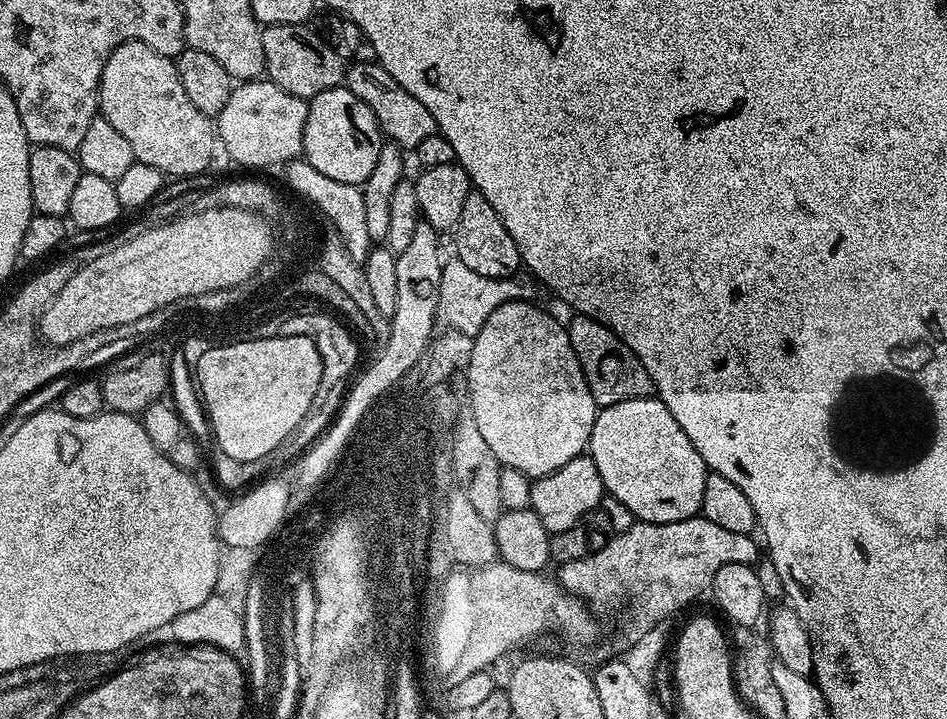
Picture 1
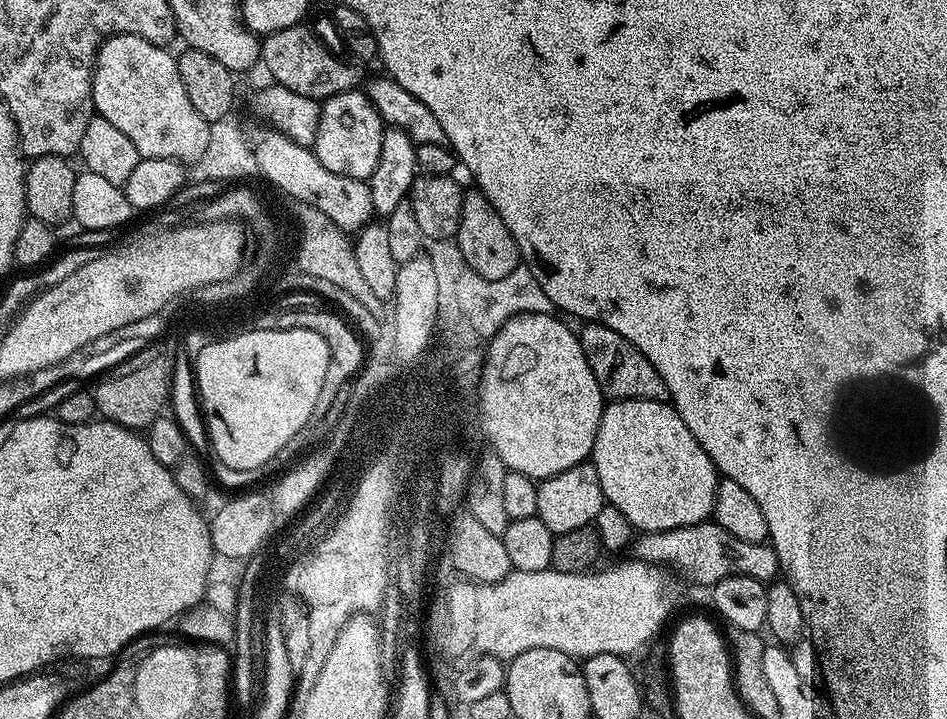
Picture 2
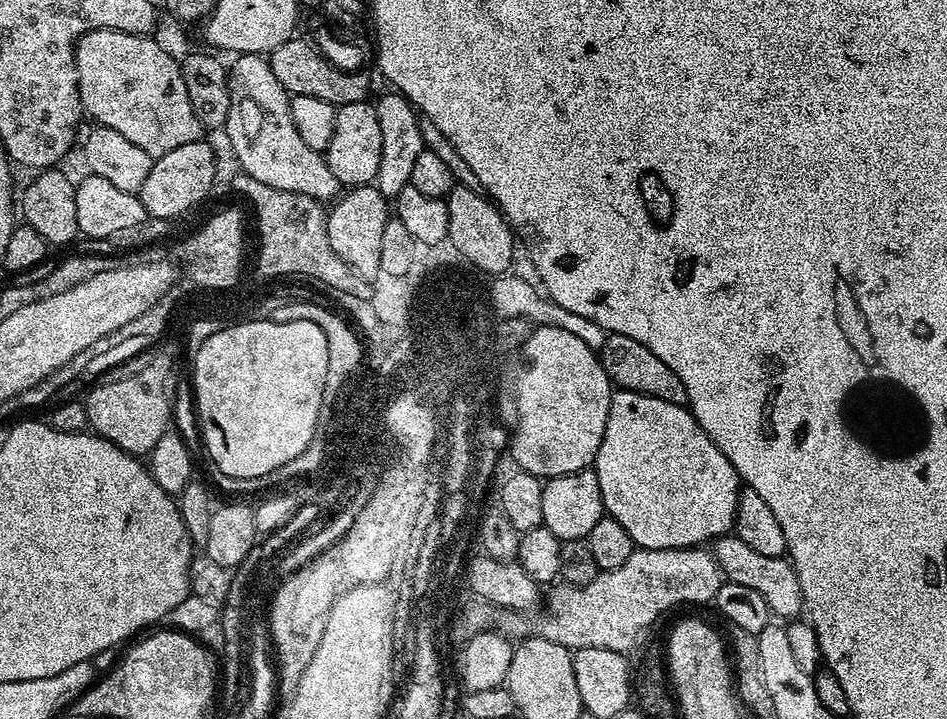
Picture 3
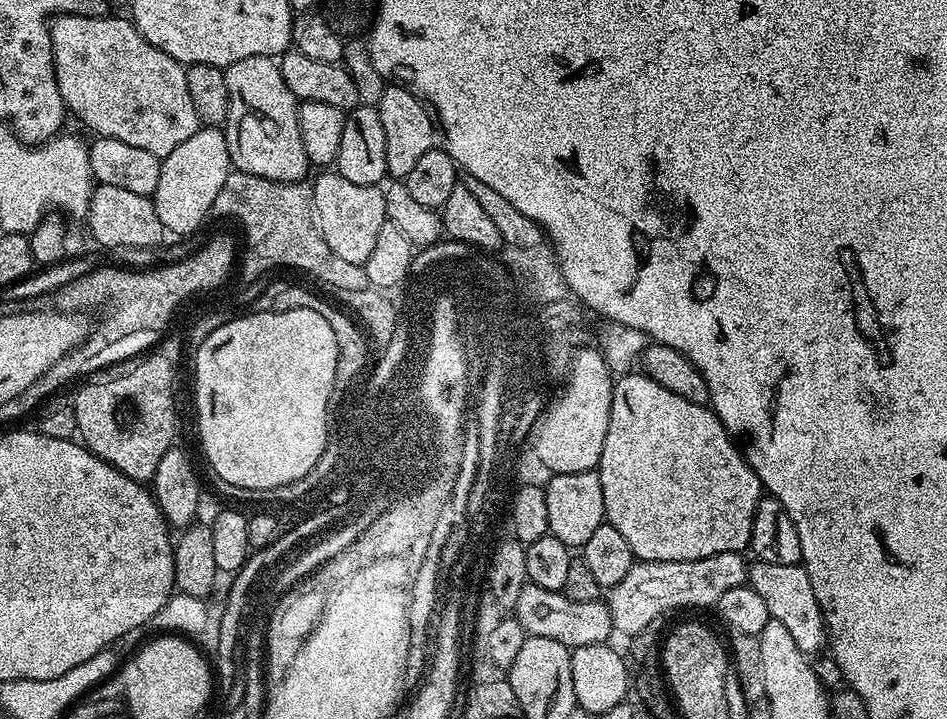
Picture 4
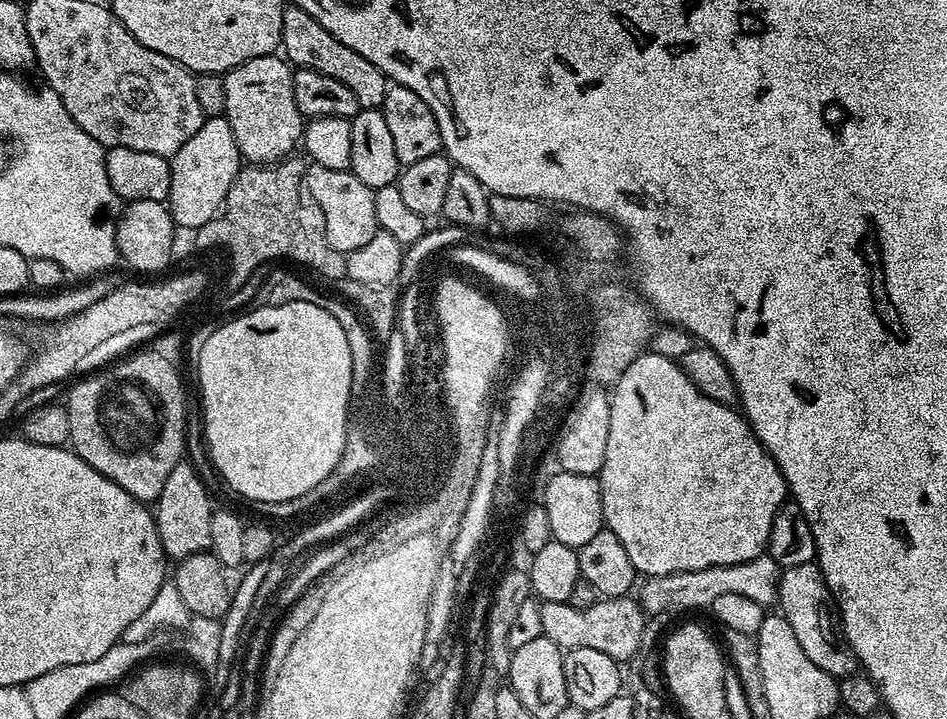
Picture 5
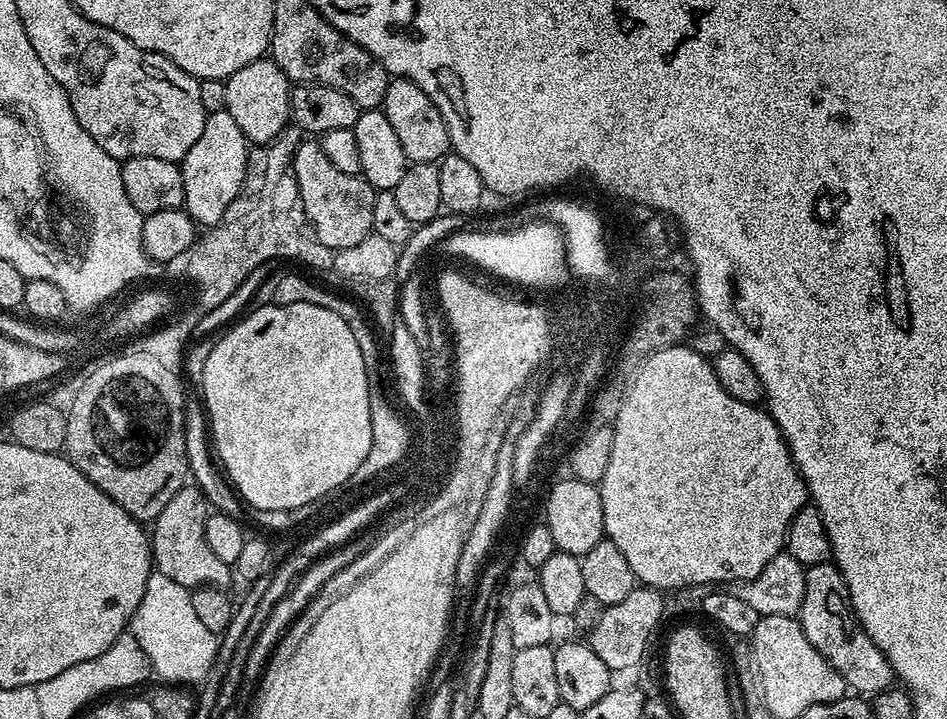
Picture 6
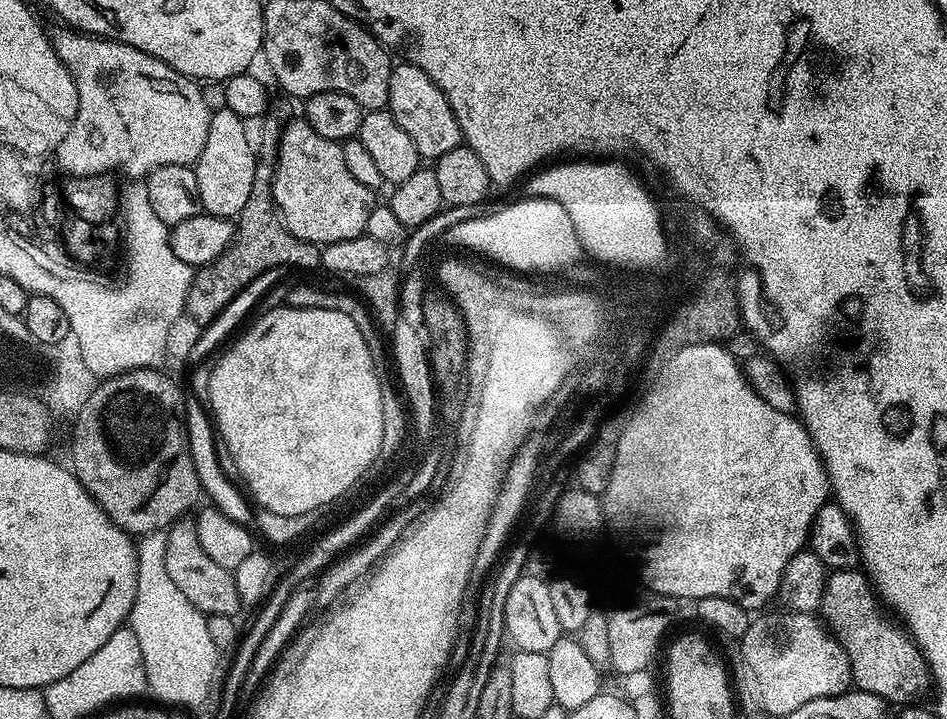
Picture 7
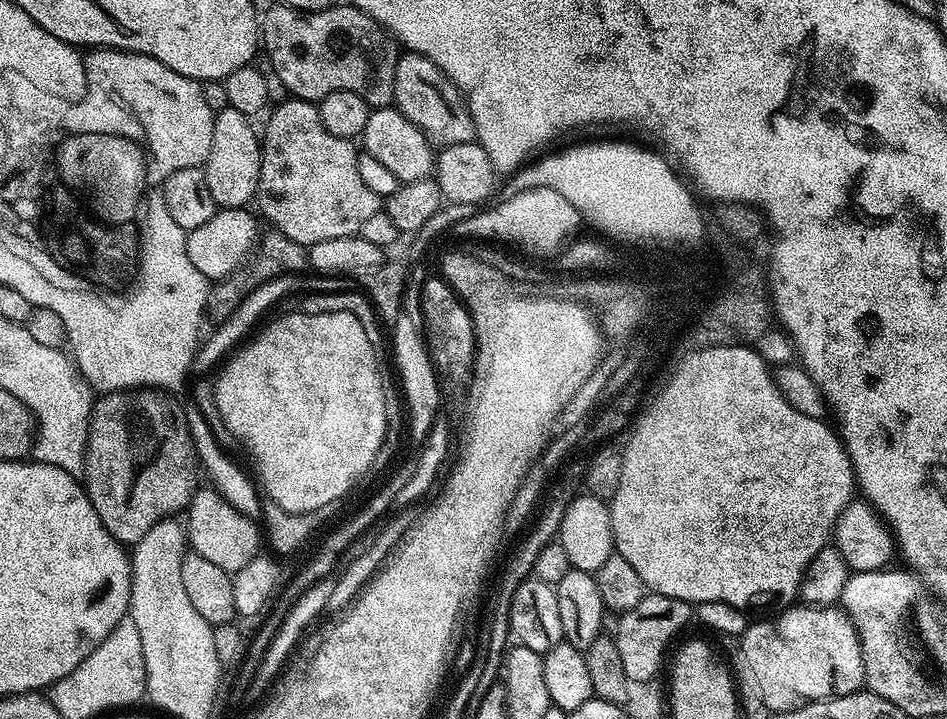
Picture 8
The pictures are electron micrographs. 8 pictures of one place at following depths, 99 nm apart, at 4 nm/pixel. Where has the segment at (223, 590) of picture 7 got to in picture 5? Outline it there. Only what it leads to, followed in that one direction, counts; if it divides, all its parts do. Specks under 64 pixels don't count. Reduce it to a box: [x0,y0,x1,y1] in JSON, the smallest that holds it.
[154,462,214,561]

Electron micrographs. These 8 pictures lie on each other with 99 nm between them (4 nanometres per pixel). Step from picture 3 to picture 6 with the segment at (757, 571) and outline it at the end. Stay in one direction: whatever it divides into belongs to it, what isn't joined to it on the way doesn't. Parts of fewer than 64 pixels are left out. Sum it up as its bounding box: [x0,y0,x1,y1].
[798,563,894,697]

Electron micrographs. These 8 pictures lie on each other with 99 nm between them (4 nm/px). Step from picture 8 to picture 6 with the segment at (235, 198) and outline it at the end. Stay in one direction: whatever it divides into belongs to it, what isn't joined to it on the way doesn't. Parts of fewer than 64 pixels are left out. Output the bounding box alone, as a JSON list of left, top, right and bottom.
[179,111,250,226]

